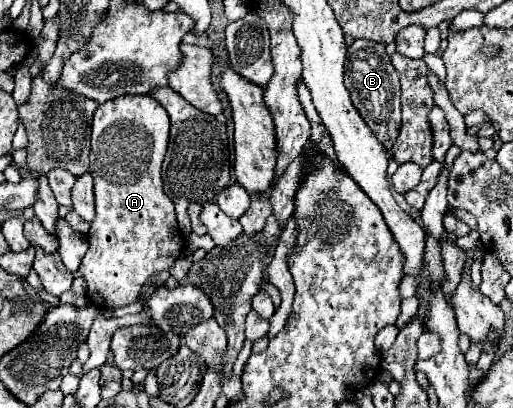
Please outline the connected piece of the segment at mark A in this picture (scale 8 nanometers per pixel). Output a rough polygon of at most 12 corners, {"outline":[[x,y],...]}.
{"outline":[[153,97],[97,107],[87,299],[125,307],[185,251]]}

